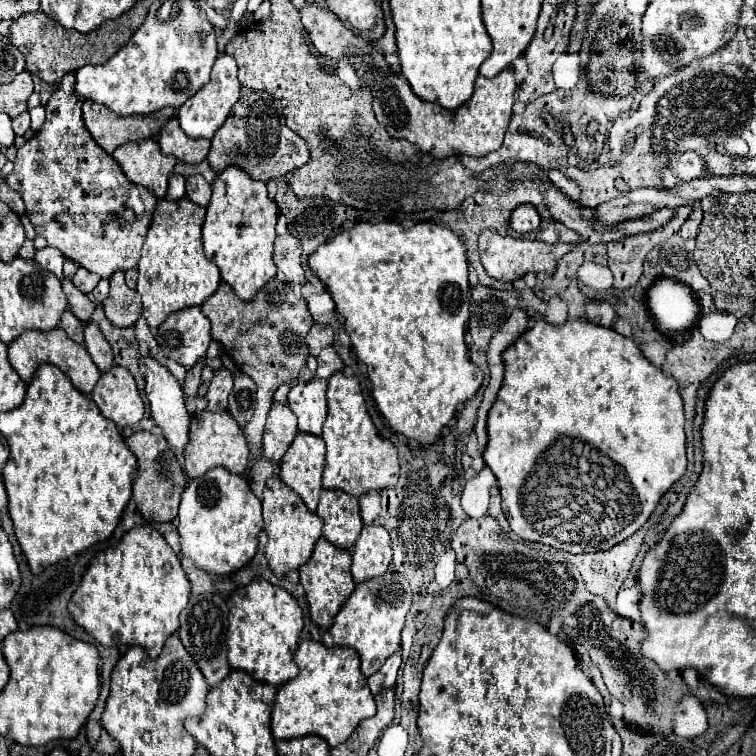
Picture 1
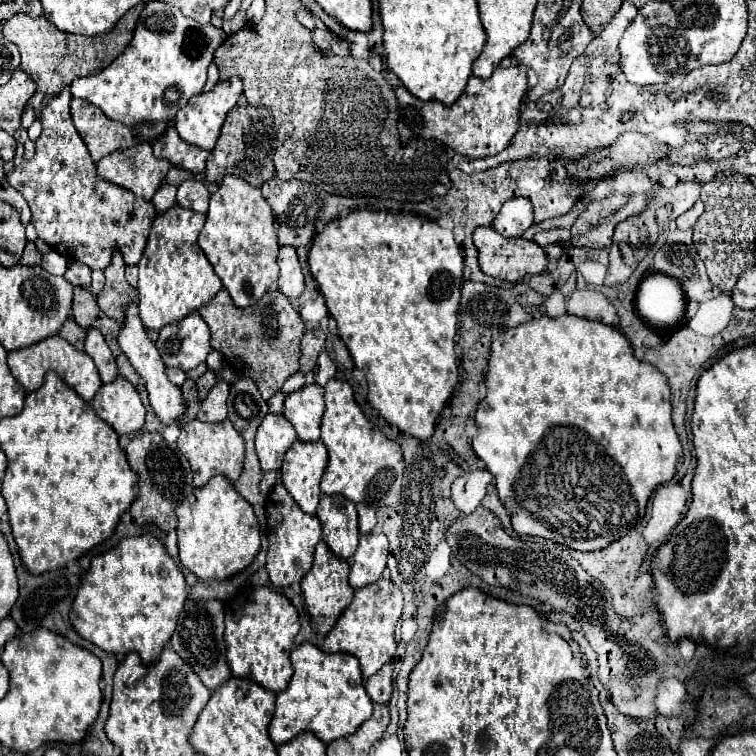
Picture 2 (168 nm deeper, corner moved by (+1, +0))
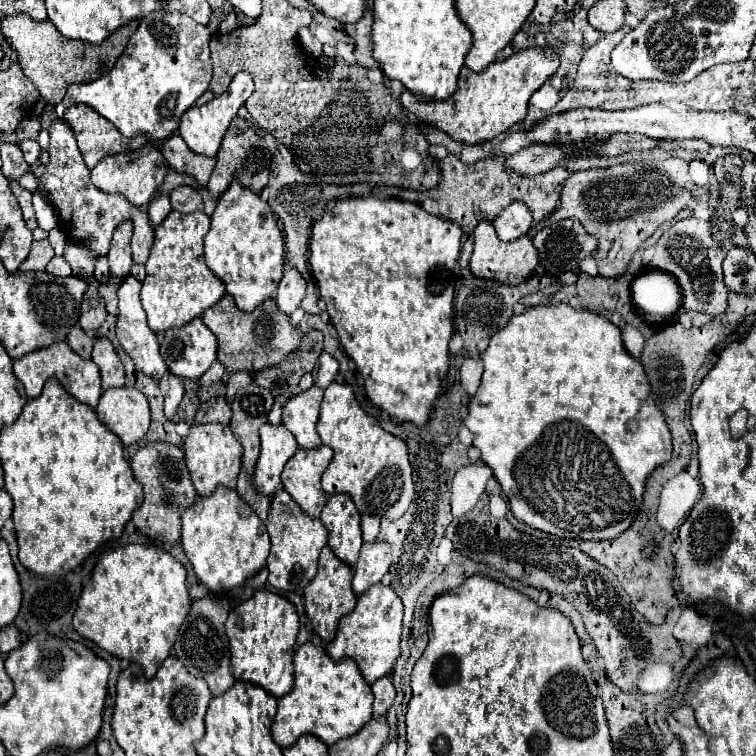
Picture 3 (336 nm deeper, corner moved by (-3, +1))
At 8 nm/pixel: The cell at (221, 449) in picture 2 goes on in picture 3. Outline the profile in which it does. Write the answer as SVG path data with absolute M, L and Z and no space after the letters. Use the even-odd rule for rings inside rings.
M220 423L192 425L190 435L184 439L184 457L186 457L188 471L190 471L190 479L198 491L198 495L206 497L218 485L236 489L236 477L238 477L240 465L242 465L242 445L232 435L228 425L220 425Z

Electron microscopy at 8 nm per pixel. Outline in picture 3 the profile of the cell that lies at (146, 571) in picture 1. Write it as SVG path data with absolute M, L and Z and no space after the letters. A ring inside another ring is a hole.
M126 545L110 553L102 553L94 565L88 585L84 585L74 613L74 629L94 641L100 649L112 653L118 659L128 659L144 669L146 677L156 675L160 663L170 655L178 629L190 611L190 595L186 587L186 569L168 551L158 545Z

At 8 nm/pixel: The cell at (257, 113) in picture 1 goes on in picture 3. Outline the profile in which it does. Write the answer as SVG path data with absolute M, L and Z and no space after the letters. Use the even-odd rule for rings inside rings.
M236 117L236 121L230 123L224 139L222 139L222 145L220 145L220 151L216 155L216 169L208 181L208 193L212 197L220 197L232 181L238 181L240 185L248 187L250 191L254 193L260 193L262 187L268 183L268 175L270 175L270 151L266 151L262 147L262 137L254 131L254 127L250 125L250 121L246 119L240 119Z

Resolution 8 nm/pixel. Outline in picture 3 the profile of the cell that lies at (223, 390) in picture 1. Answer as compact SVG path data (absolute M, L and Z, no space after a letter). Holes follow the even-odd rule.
M224 397L210 399L202 403L200 409L204 411L202 419L196 419L194 423L224 423L224 425L230 423L230 405L226 403Z

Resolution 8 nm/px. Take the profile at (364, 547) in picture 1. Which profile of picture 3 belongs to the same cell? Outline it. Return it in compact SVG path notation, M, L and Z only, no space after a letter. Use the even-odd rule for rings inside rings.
M364 543L360 549L360 557L354 565L352 589L356 595L362 595L372 585L380 583L390 565L390 547L388 543Z

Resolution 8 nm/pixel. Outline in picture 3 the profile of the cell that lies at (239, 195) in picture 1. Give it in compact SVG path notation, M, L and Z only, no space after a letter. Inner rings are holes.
M232 183L228 191L220 197L216 211L212 213L210 231L204 237L204 259L206 265L216 277L226 285L226 293L230 293L236 301L236 307L240 311L254 311L256 305L264 303L266 299L272 299L276 293L276 287L284 273L284 237L278 229L276 217L268 203L260 199L260 195L252 193L248 187L242 187L240 183Z

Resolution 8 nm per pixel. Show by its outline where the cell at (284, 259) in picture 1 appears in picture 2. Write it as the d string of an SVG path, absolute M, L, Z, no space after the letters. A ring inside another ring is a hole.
M280 246L278 266L280 266L280 280L278 280L280 292L284 292L284 296L288 296L290 300L296 300L304 290L304 276L300 272L298 256L292 246Z

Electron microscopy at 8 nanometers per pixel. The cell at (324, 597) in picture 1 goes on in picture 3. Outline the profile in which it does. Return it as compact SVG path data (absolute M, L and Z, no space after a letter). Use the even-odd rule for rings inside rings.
M324 547L320 551L318 573L310 581L310 585L304 589L304 605L306 605L306 615L308 615L316 635L320 635L320 639L326 641L326 643L330 643L334 639L340 619L344 615L348 615L354 609L354 605L356 605L356 595L354 595L354 591L350 587L352 575L354 575L352 567L342 563L328 547Z

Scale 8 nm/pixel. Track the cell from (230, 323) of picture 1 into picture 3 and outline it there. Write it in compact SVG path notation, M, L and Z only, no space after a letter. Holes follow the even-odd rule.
M224 295L214 307L204 311L202 321L218 339L218 361L226 367L228 375L236 371L256 375L264 367L278 365L284 359L284 355L292 353L298 347L302 339L298 329L290 325L288 317L278 311L274 299L264 301L252 313L244 313L234 305L232 295Z

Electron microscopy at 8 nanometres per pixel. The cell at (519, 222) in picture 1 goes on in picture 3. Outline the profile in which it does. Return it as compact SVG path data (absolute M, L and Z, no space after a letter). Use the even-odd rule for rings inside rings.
M522 201L510 203L494 221L494 229L502 241L514 241L528 233L532 223L532 213Z

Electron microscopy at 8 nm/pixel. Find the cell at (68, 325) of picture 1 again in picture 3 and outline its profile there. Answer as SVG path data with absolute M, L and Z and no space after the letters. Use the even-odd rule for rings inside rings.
M74 325L72 331L68 333L68 345L72 347L74 353L78 353L82 359L90 359L90 351L94 345L94 337L90 333L86 333L80 325Z

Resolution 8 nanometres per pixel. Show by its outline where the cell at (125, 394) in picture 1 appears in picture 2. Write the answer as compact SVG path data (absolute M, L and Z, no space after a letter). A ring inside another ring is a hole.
M116 378L114 382L104 384L96 392L92 408L118 434L138 432L144 424L146 410L140 402L140 396L136 388L132 388L132 384L124 378Z

